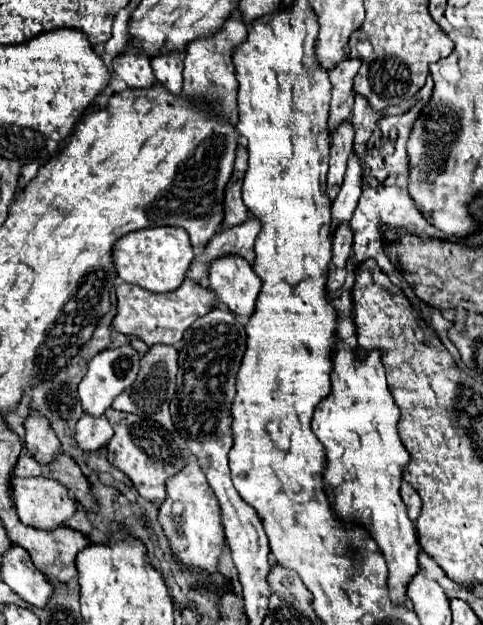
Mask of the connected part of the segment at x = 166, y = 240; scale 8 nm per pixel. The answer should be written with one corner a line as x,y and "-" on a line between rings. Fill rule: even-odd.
174,226
136,230
122,236
112,246
112,262
116,266
118,276
128,284
136,284
140,288
158,294
172,292
182,284
192,258
194,258
194,250
188,232
184,228
174,228

